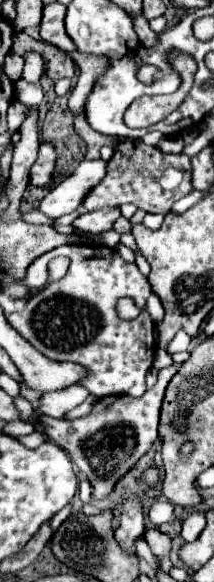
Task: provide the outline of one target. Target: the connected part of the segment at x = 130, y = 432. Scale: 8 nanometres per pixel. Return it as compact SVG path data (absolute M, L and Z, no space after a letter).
M175 364L159 370L157 384L149 388L141 398L131 398L125 394L97 398L93 402L93 410L73 422L35 414L35 418L43 424L47 436L69 454L75 468L89 480L95 500L107 498L115 484L139 462L143 454L149 452L151 444L157 440L157 414L161 410L161 398L175 372Z

